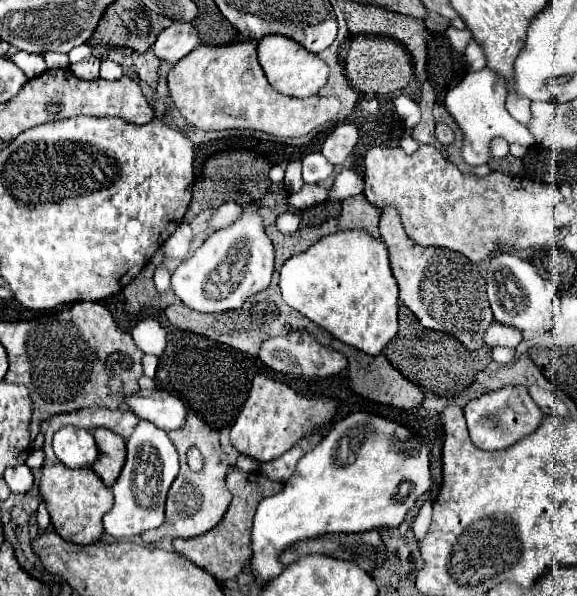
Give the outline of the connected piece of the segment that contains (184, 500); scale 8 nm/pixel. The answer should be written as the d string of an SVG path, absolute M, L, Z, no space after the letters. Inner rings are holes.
M190 412L188 414L188 426L168 432L168 438L176 446L179 455L180 474L168 492L164 526L150 530L150 532L144 532L140 536L146 544L154 544L154 542L164 540L164 538L170 538L170 540L174 540L174 538L196 538L196 536L210 532L222 520L222 516L226 514L228 504L232 500L232 494L226 488L226 474L228 474L230 466L228 466L226 454L222 452L218 430L210 428L194 412ZM190 446L198 446L202 452L204 468L200 472L192 472L186 464L187 451Z

